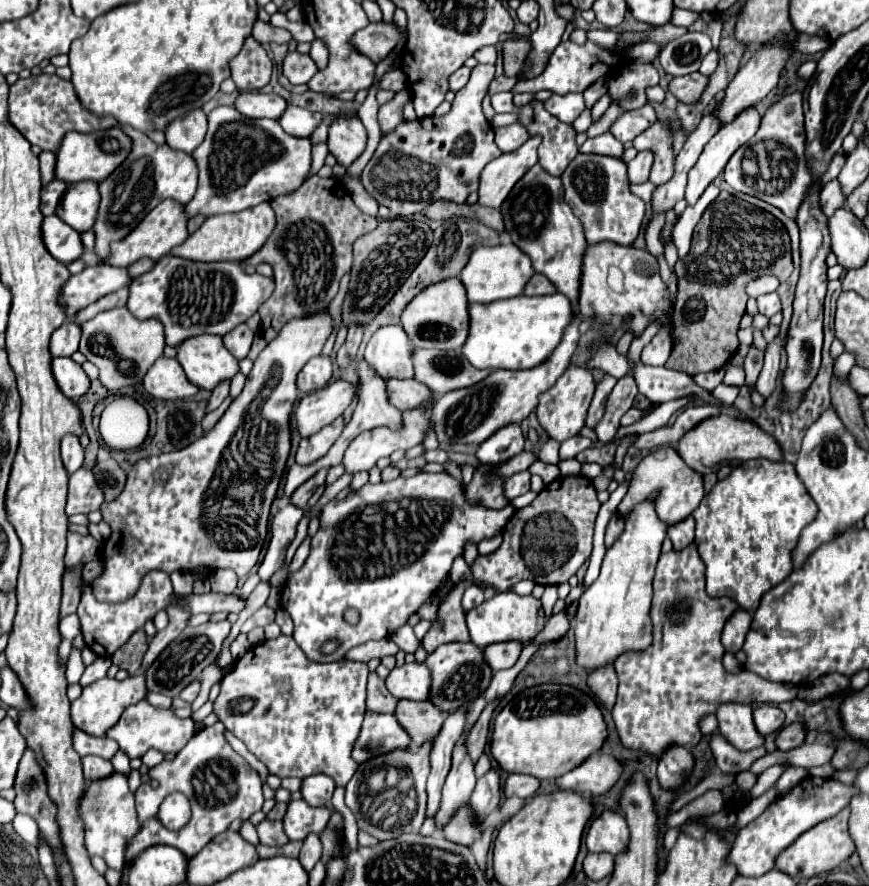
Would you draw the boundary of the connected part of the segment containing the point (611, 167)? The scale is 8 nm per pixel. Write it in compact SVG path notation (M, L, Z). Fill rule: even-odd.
M579 153L561 175L561 181L565 187L565 201L573 207L585 227L587 243L609 239L621 245L631 245L635 241L645 215L645 203L631 193L627 165L619 157Z

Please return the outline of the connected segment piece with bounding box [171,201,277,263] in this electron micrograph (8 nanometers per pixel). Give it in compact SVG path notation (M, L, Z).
M259 203L257 207L243 209L239 213L225 213L217 215L213 219L205 219L203 225L181 245L171 249L171 255L191 259L191 261L235 261L241 263L249 259L253 253L257 253L269 239L277 225L275 211L271 203Z

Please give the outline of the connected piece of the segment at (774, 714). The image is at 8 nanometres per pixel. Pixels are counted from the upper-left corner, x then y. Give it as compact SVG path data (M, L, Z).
M759 705L753 709L753 721L761 735L781 729L783 719L785 719L785 715L777 705Z

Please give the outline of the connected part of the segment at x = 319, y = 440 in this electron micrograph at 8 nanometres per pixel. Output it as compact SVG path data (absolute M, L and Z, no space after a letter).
M337 417L331 425L323 427L319 433L315 433L313 437L305 437L301 439L299 443L299 449L297 449L297 463L299 465L311 465L315 461L319 461L321 457L327 455L327 451L331 449L331 445L335 443L335 439L341 435L345 423L343 423L343 417Z

